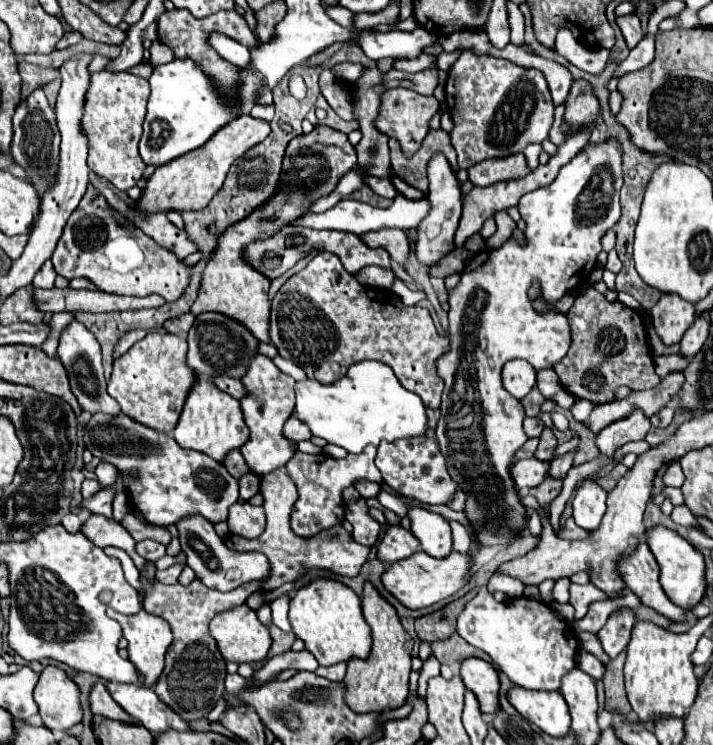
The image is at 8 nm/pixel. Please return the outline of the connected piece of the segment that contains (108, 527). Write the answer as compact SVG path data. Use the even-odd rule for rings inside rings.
M91 515L91 517L83 523L81 533L83 533L91 543L95 543L97 547L113 545L113 547L121 547L123 551L127 551L139 572L143 570L147 563L146 559L138 553L135 553L135 541L133 541L133 537L127 535L125 529L121 527L121 523L117 523L117 521L111 523L111 521L107 521L107 519L103 519L101 515Z

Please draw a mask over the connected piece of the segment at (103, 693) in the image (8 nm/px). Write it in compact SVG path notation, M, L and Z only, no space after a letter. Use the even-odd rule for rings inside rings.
M95 683L91 687L91 693L89 693L89 709L91 709L91 713L103 715L107 719L117 719L117 721L125 721L125 723L131 721L131 717L111 699L111 695L107 693L107 689L105 689L103 683Z

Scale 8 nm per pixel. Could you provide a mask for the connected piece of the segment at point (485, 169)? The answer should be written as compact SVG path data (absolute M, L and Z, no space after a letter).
M515 153L511 157L487 159L487 161L481 161L481 163L473 165L469 169L469 179L477 187L489 187L489 185L499 183L499 181L525 177L527 173L531 173L531 169L527 167L525 155L523 153Z

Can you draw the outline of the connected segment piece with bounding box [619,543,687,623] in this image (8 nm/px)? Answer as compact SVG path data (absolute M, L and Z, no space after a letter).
M639 543L635 553L621 561L621 577L639 601L673 623L685 623L687 613L679 609L659 585L659 565L645 543Z

